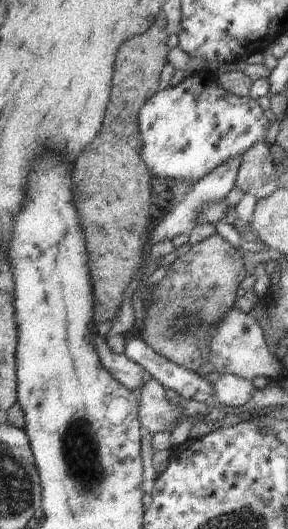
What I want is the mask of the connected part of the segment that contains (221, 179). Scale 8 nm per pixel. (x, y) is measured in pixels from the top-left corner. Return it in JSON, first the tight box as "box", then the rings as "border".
{"box":[151,156,243,245],"border":[[[243,156],[234,158],[226,164],[222,164],[217,170],[214,170],[209,176],[201,179],[192,186],[192,189],[185,194],[183,199],[176,203],[173,208],[168,209],[168,212],[160,219],[160,224],[154,228],[152,232],[151,244],[154,245],[157,242],[164,242],[164,240],[172,240],[180,234],[192,234],[194,226],[199,222],[198,218],[202,213],[203,207],[206,204],[220,203],[223,202],[236,188],[236,178],[238,177],[239,171],[243,164]]]}

